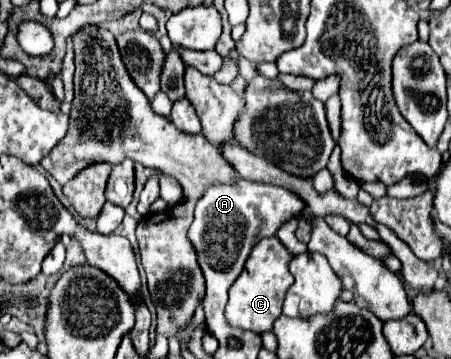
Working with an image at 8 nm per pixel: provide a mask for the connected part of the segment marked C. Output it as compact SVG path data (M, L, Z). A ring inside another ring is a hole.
M268 237L252 249L244 273L234 281L230 289L230 299L226 305L226 319L232 327L238 329L250 329L254 333L266 333L272 329L274 321L282 315L282 301L288 291L288 287L294 283L294 277L288 271L288 263L292 259L292 253L280 243L278 237Z

